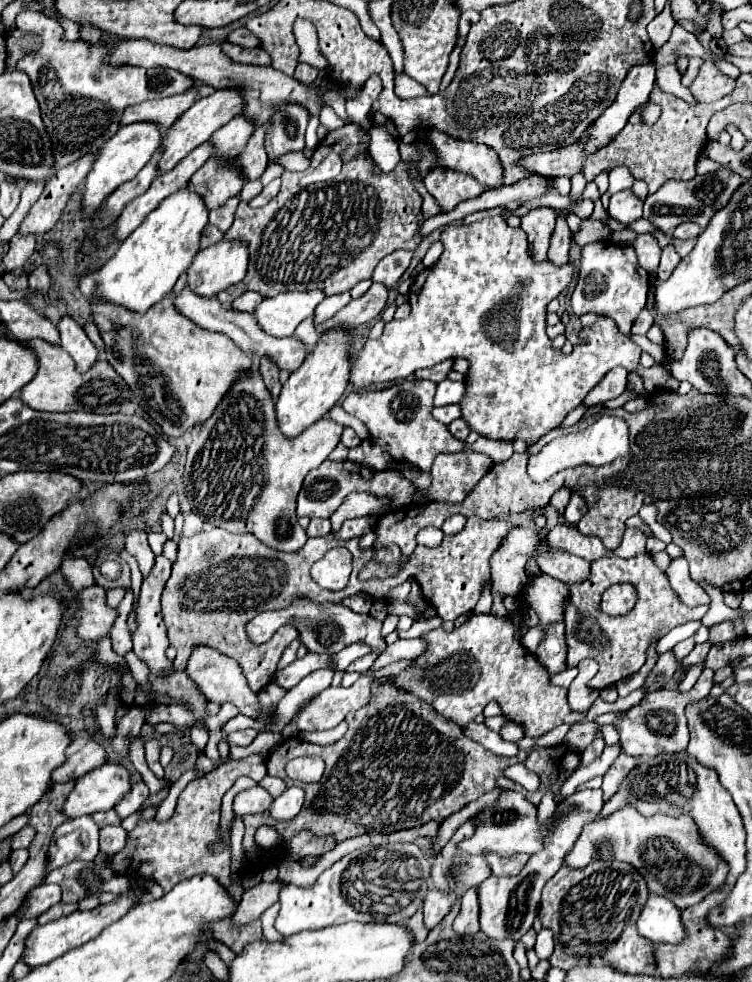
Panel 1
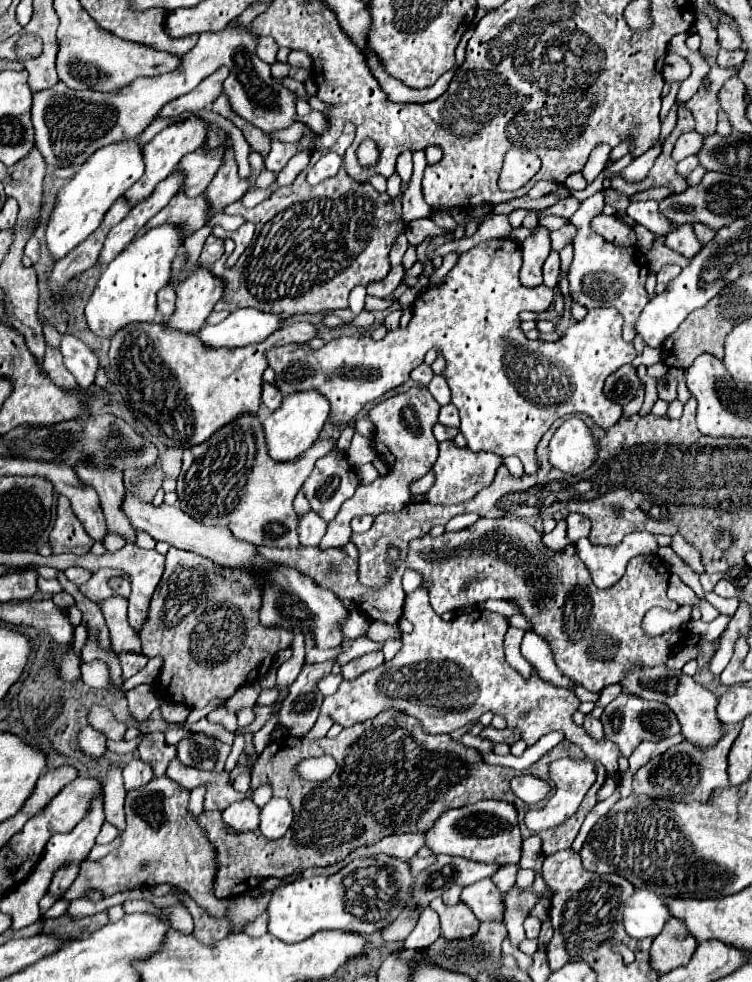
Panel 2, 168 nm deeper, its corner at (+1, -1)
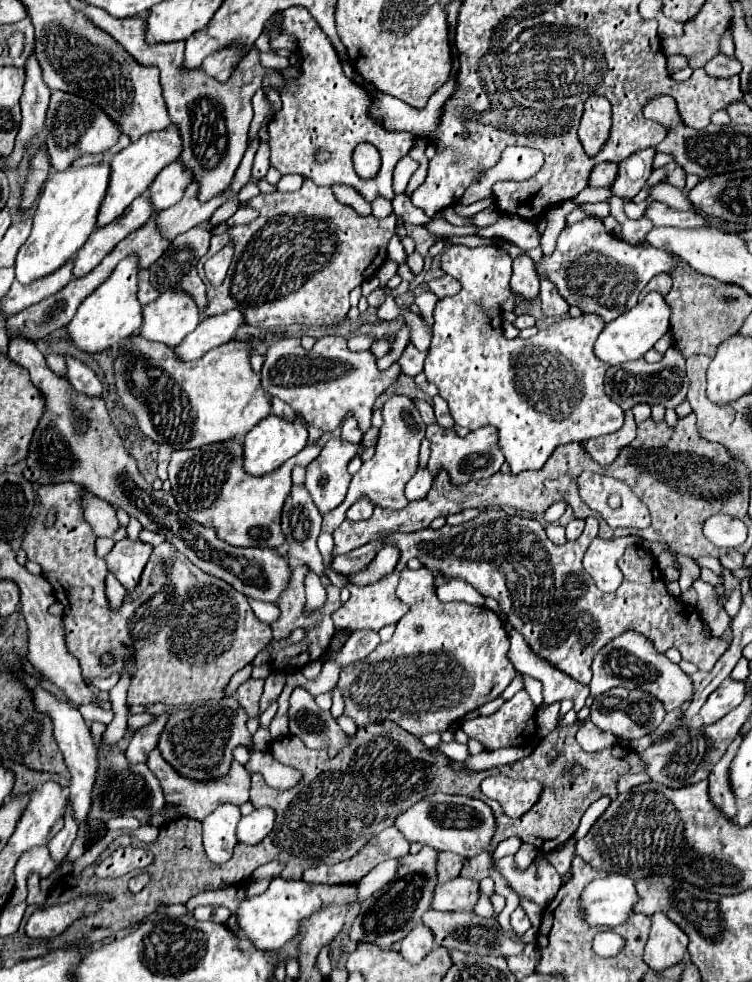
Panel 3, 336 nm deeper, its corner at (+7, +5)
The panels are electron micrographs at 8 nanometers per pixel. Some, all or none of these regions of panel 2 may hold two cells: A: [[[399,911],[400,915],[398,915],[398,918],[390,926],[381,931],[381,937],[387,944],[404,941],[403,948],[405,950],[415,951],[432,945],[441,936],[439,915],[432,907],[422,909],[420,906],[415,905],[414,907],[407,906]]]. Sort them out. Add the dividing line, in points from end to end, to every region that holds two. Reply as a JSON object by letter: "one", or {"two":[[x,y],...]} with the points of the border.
{"A":{"two":[[422,909],[417,922],[405,937],[405,940]]}}

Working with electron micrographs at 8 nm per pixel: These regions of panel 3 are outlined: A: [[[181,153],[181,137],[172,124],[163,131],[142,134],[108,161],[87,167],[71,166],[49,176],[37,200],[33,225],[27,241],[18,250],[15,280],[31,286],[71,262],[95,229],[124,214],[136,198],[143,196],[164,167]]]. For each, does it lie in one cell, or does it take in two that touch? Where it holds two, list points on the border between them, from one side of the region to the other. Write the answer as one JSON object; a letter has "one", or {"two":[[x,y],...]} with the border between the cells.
{"A":{"two":[[108,161],[109,178],[107,188],[97,210],[95,220],[97,227]]}}

